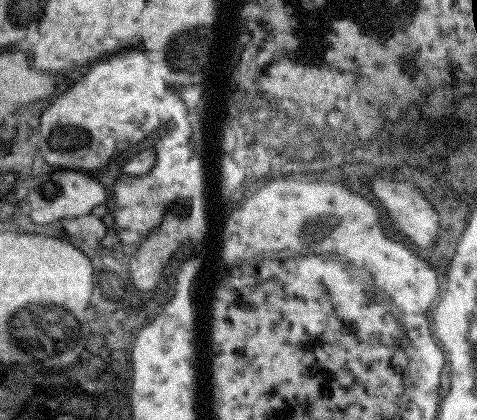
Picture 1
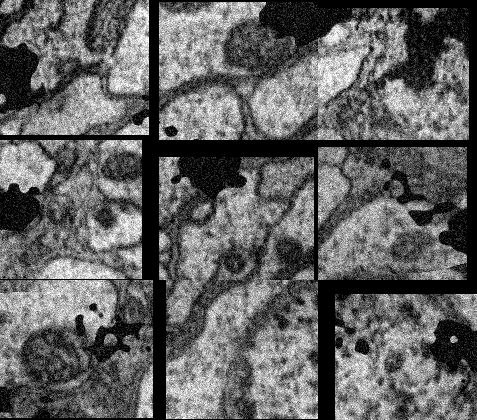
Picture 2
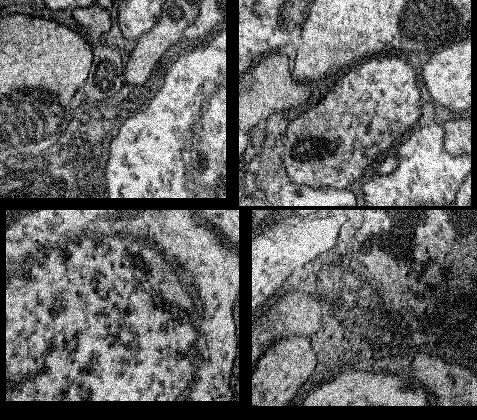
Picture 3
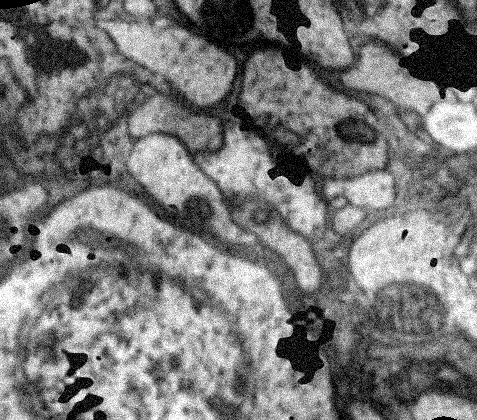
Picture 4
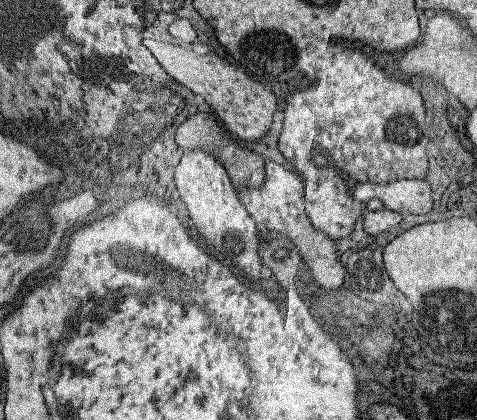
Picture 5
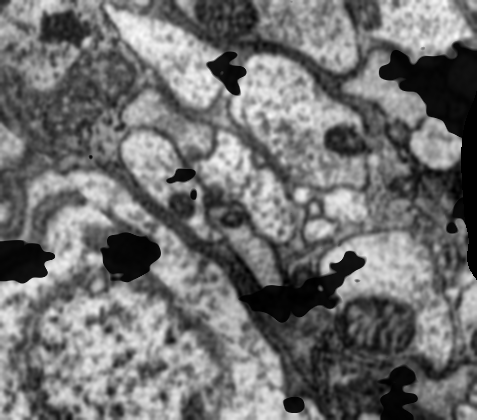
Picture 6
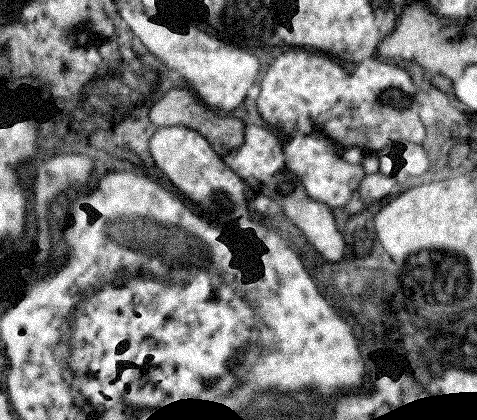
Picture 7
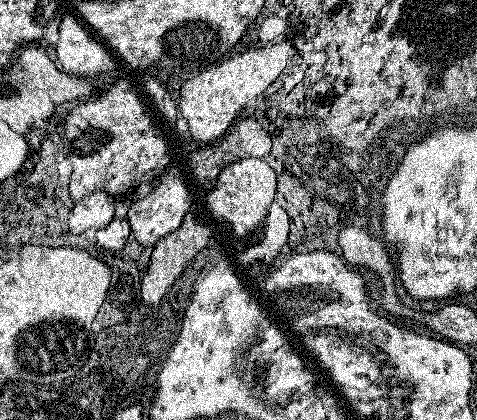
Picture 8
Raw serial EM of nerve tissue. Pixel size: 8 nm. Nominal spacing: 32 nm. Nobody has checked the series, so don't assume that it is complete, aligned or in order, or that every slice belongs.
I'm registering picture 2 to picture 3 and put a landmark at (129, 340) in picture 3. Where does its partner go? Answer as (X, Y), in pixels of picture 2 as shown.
(402, 390)

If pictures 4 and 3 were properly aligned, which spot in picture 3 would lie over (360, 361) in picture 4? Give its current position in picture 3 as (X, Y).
(85, 158)

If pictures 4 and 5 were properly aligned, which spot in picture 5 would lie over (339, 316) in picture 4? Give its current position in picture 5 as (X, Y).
(370, 317)

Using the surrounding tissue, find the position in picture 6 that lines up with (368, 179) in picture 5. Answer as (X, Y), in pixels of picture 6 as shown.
(308, 182)

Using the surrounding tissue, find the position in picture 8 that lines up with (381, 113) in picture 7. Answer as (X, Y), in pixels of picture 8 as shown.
(113, 152)

